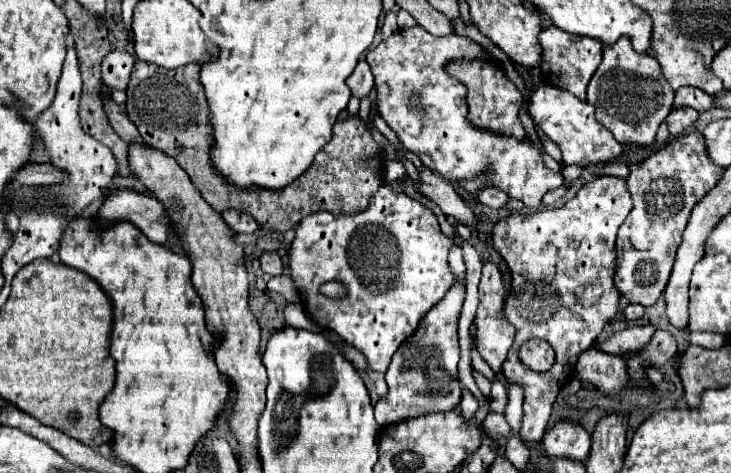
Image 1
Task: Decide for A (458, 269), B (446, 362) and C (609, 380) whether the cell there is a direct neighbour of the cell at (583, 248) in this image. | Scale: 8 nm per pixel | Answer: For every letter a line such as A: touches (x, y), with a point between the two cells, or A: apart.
A: apart
B: apart
C: touches (577, 357)

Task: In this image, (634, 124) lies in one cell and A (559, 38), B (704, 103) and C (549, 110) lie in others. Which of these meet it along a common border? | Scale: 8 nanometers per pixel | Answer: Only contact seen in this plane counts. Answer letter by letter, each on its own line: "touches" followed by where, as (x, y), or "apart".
A: touches (594, 72)
B: touches (674, 98)
C: touches (603, 125)

